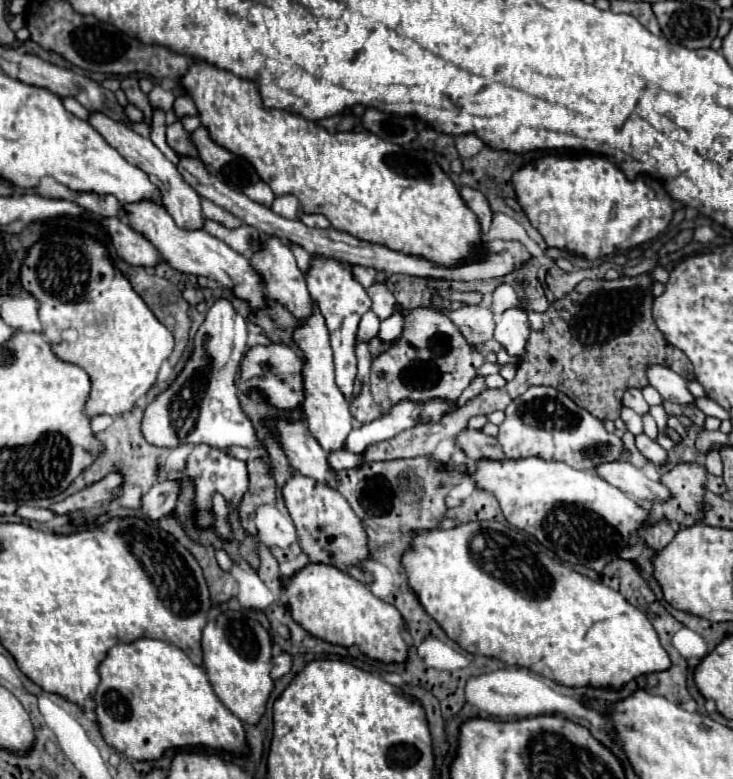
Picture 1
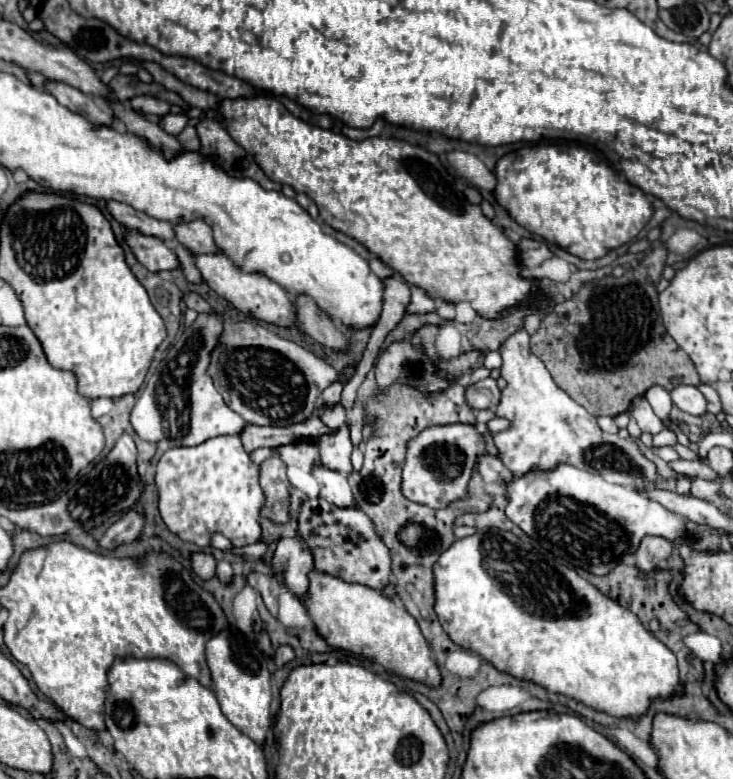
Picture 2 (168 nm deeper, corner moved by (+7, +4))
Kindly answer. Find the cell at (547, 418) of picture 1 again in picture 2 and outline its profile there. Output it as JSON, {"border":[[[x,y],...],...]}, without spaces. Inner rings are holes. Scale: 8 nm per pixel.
{"border":[[[523,327],[503,341],[499,353],[503,359],[501,377],[505,377],[507,387],[501,391],[495,415],[509,419],[511,427],[495,433],[493,441],[499,449],[499,459],[515,477],[525,475],[531,467],[551,469],[557,463],[567,463],[589,473],[597,473],[609,483],[625,485],[637,491],[655,485],[659,479],[655,465],[643,457],[631,439],[621,439],[619,435],[601,431],[597,417],[587,413],[585,407],[575,403],[555,385],[545,365],[531,353],[529,335]]]}

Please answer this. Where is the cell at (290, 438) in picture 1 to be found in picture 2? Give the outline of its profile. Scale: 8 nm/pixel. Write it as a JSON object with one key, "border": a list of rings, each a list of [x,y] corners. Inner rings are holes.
{"border":[[[317,463],[313,469],[313,477],[321,487],[321,497],[337,507],[353,507],[355,499],[349,489],[347,477],[339,471],[327,469],[323,463]]]}

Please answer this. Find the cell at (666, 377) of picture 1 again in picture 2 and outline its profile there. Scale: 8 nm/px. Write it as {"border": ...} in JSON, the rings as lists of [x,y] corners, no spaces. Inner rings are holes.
{"border":[[[677,385],[675,389],[669,391],[671,401],[681,409],[691,415],[703,415],[705,409],[705,397],[697,391],[697,387],[691,385]]]}

